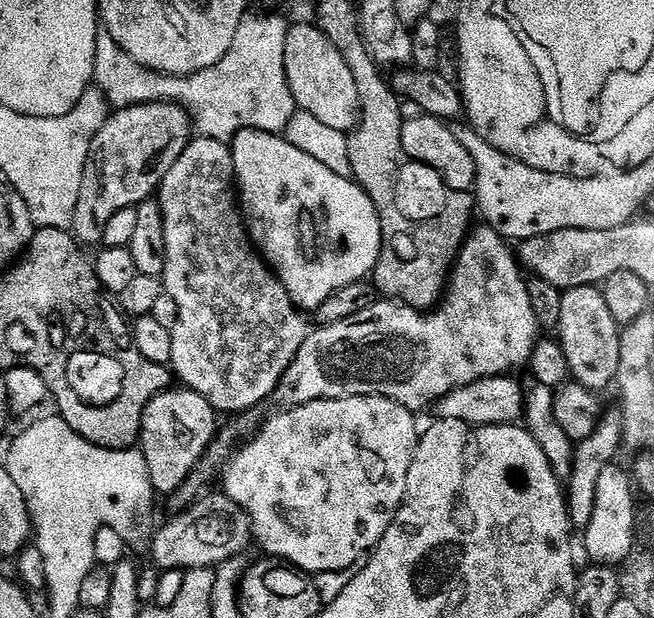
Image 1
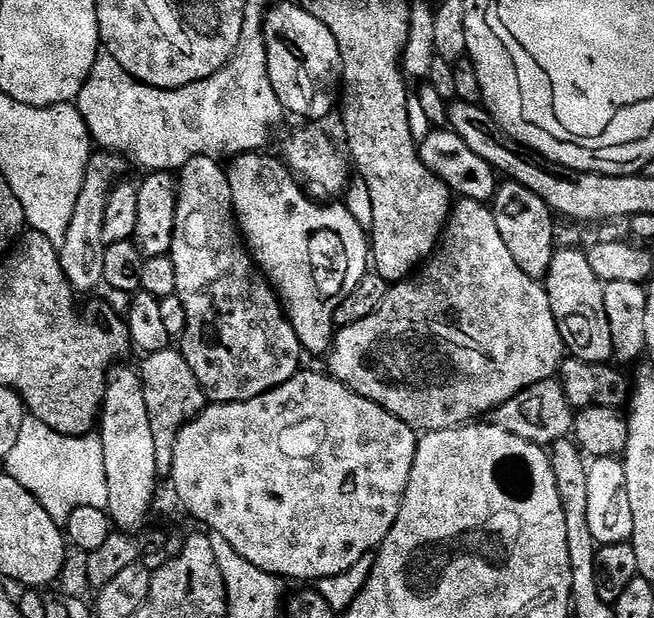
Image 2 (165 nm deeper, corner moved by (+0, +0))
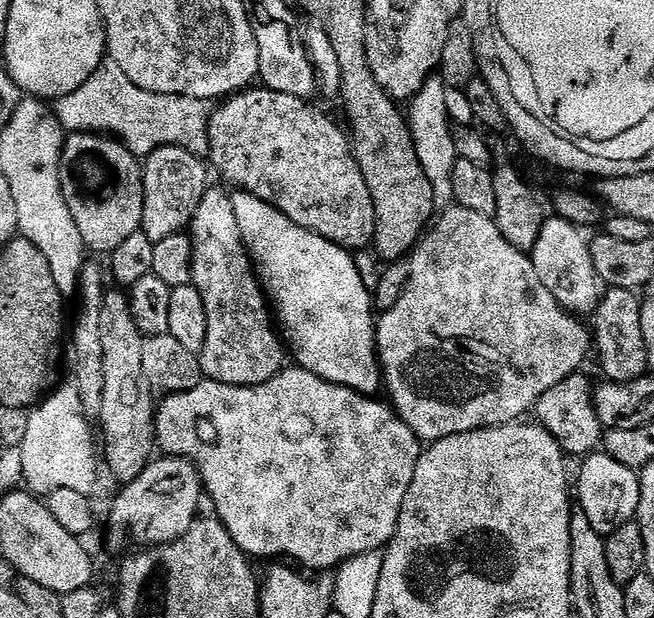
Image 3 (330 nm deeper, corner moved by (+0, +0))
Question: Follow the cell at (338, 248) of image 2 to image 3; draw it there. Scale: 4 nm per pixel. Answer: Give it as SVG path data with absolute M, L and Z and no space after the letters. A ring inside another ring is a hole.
M236 190L232 201L234 218L238 218L238 230L242 230L258 279L291 351L296 351L295 363L326 382L375 397L382 388L376 354L377 317L372 316L374 296L362 284L355 255L290 222L286 214L254 194Z

